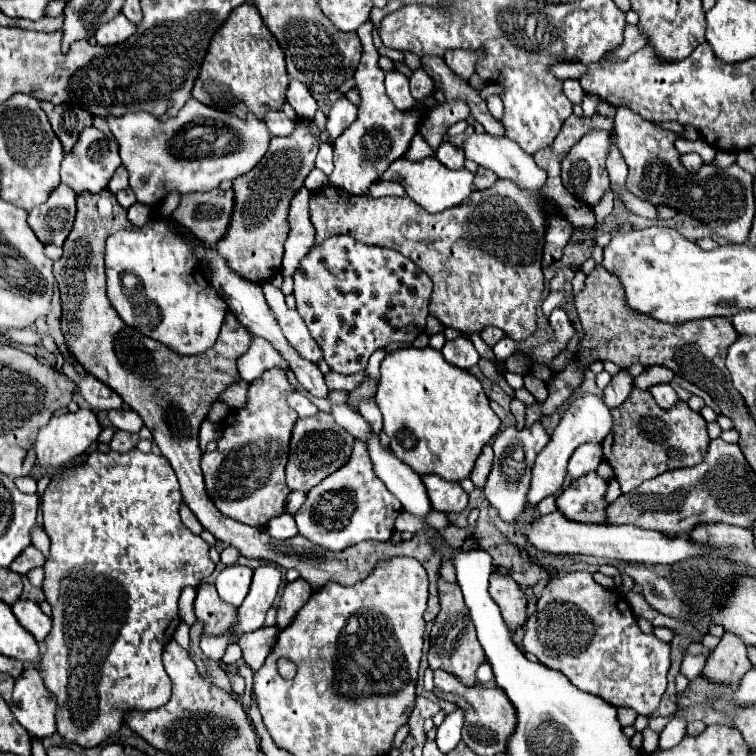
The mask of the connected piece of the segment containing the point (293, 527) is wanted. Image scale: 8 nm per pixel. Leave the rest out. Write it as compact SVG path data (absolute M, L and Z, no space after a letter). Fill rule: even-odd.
M279 516L267 524L267 532L273 538L293 538L297 536L297 524L293 516Z

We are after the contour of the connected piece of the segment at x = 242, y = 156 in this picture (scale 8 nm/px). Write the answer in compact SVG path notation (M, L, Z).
M191 98L177 116L159 120L149 112L107 118L109 128L119 142L121 162L129 172L129 186L139 204L159 206L167 194L209 192L223 180L233 180L257 164L269 148L271 134L263 120L253 114L239 120L229 112L209 108Z

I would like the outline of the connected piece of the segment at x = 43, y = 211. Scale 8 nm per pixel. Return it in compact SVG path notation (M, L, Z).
M65 184L57 186L47 202L29 212L29 226L43 244L63 246L75 218L75 192Z

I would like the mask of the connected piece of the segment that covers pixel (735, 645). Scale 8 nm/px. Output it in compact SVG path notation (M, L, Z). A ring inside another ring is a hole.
M725 632L717 648L711 652L703 676L731 684L739 682L747 670L751 670L753 664L747 658L747 646L739 636L733 636L733 632Z

